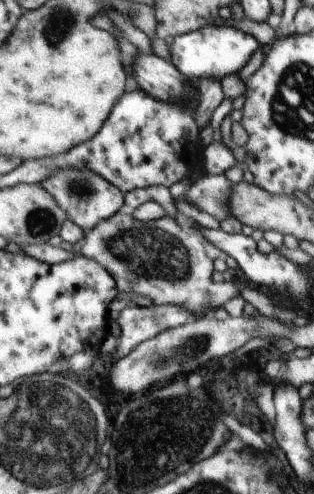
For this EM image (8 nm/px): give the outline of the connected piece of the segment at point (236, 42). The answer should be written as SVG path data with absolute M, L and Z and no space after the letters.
M209 25L175 38L170 47L171 62L190 78L192 84L197 84L203 77L219 77L223 80L226 76L239 74L259 47L259 42L243 30L227 25Z

